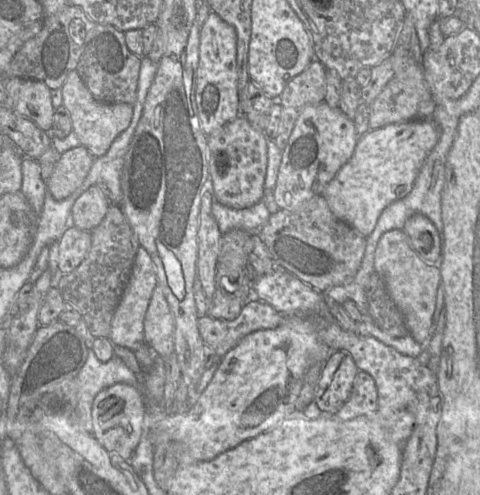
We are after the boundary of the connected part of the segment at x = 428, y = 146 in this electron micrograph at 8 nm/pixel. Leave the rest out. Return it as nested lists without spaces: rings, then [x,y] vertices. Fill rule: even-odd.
[[[433,118],[389,124],[360,136],[349,161],[322,192],[333,214],[368,237],[382,211],[411,191],[438,139],[439,128]]]

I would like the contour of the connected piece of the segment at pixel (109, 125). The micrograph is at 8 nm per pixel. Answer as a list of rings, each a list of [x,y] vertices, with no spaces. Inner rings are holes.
[[[75,69],[68,73],[61,91],[62,104],[69,111],[72,130],[81,145],[87,148],[95,158],[103,156],[116,137],[128,128],[133,116],[134,105],[106,104],[96,101]]]

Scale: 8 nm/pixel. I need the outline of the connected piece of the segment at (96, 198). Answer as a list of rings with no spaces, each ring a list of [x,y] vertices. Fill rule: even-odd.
[[[93,185],[83,192],[71,209],[70,224],[80,230],[91,231],[105,217],[109,204],[102,197],[98,187]]]

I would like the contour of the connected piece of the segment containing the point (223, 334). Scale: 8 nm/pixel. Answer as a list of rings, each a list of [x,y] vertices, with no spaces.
[[[247,300],[236,319],[226,321],[205,315],[198,319],[198,329],[203,342],[221,359],[248,334],[276,328],[283,321],[284,315],[268,303]]]

